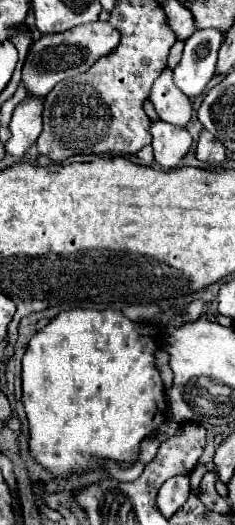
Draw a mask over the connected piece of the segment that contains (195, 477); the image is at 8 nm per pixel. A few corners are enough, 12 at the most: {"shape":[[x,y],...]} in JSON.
{"shape":[[213,462],[197,466],[190,475],[193,490],[199,488],[207,471],[215,471]]}

